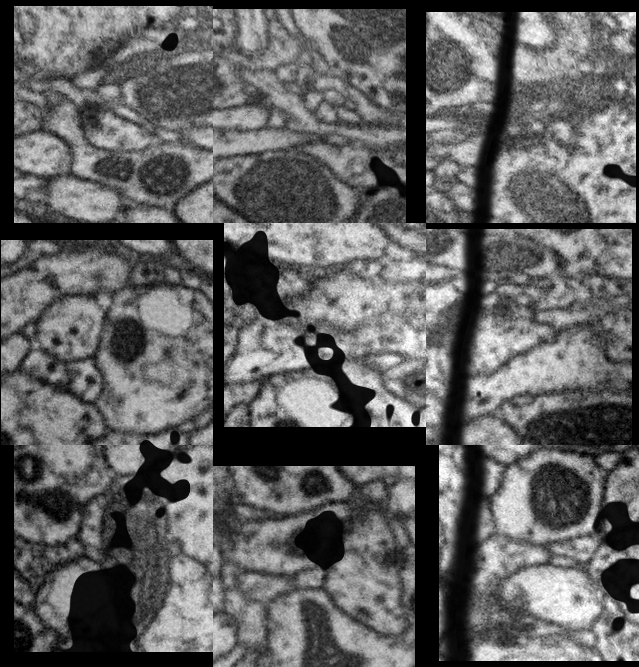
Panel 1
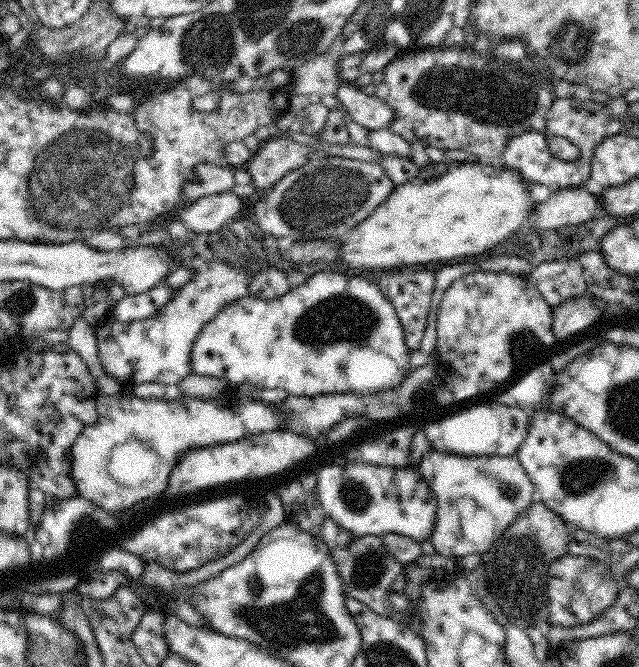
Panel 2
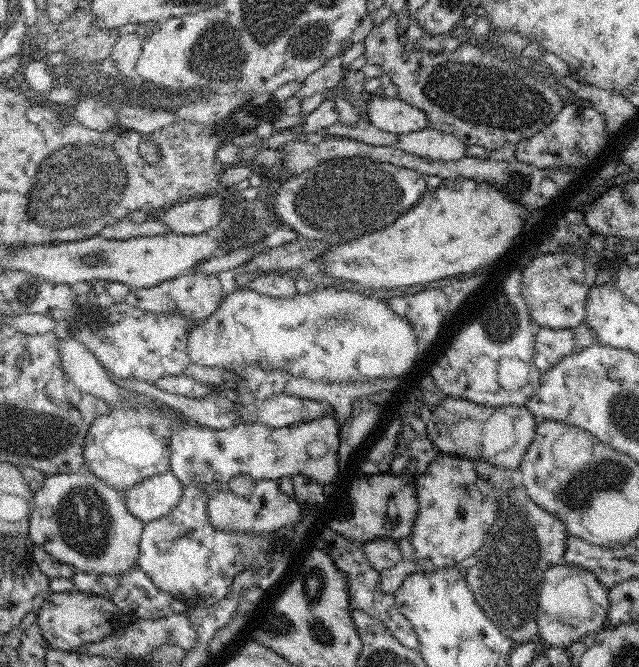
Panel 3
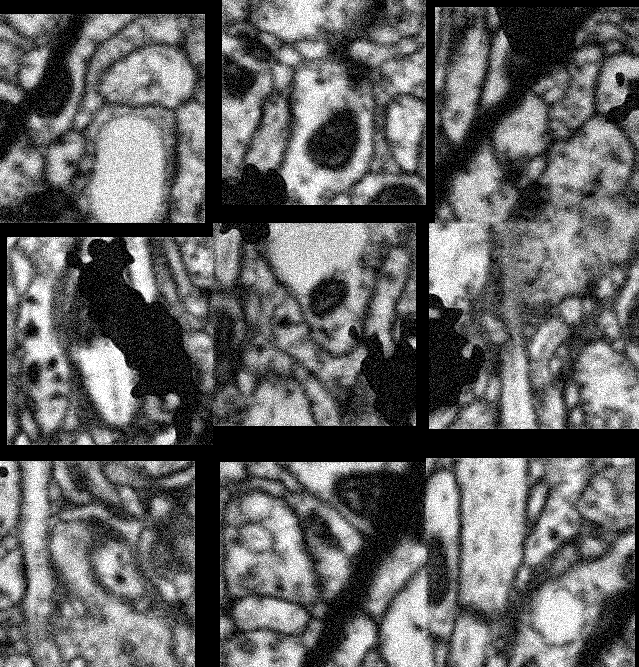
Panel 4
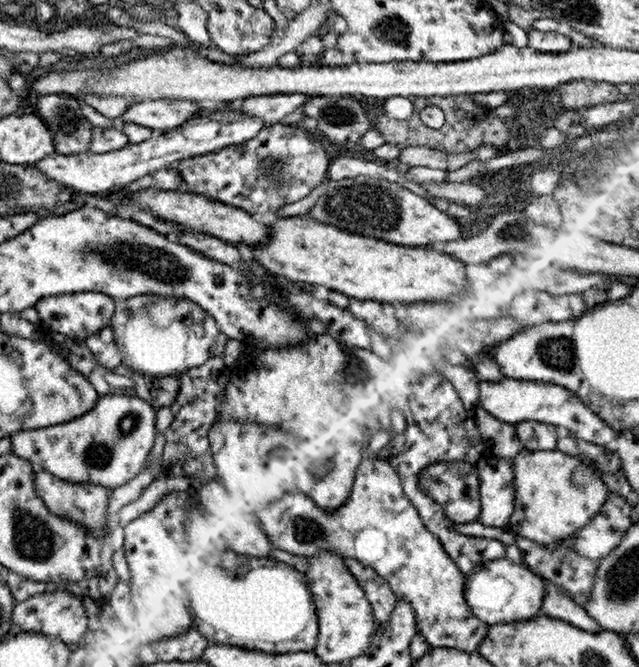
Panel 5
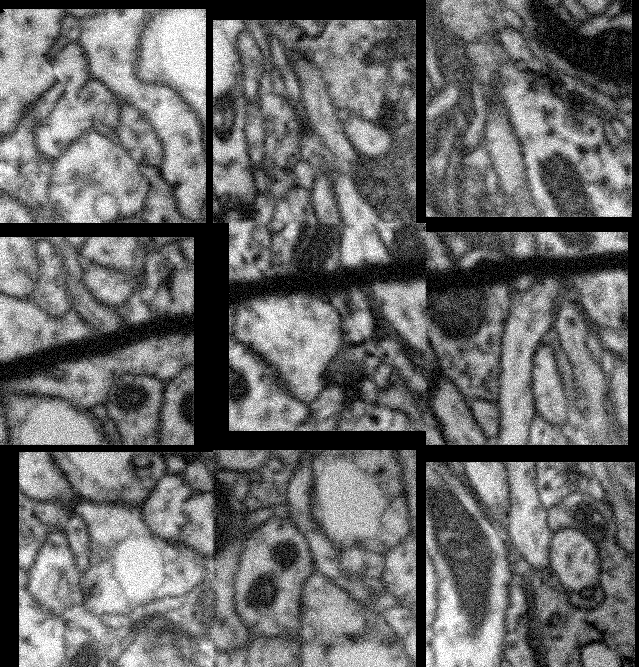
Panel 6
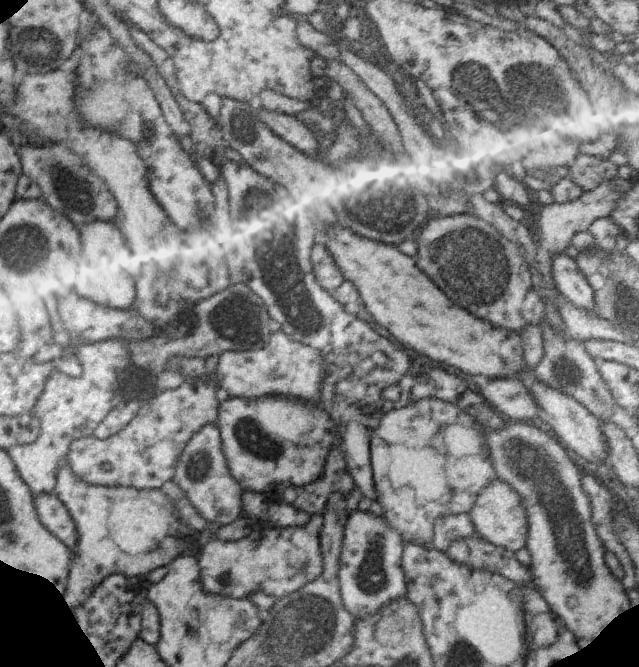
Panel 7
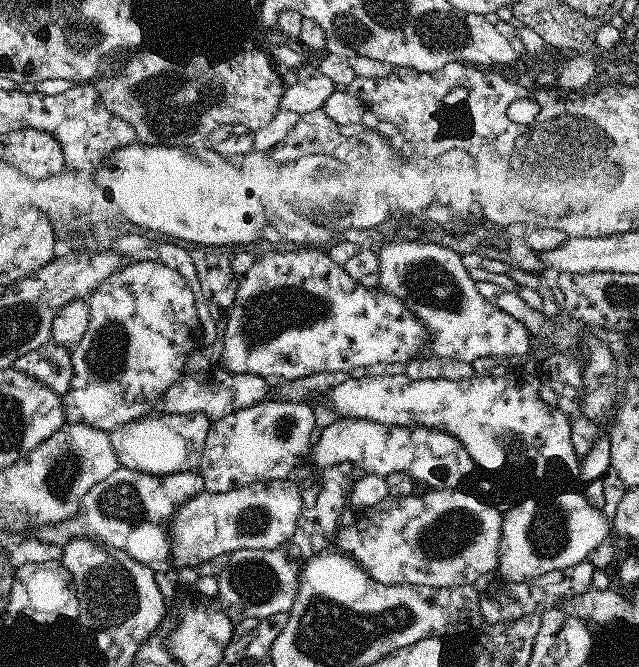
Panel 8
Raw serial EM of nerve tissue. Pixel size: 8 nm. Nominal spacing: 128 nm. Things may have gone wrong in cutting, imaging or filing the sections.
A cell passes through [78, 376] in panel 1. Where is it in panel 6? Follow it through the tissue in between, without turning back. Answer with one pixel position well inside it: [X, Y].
[355, 562]

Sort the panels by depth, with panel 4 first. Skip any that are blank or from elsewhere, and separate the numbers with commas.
4, 5, 6, 7, 1, 3, 2, 8

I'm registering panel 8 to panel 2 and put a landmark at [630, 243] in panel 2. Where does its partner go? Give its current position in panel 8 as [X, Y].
[9, 220]

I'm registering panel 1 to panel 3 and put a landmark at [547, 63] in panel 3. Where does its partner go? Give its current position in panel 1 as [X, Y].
[126, 58]

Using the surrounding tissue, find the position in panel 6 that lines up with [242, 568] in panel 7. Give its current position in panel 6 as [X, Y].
[179, 520]

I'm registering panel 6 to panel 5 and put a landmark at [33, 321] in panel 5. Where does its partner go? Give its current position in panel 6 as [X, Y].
[411, 621]

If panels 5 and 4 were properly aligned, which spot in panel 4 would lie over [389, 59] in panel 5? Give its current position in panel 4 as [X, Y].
[487, 272]

